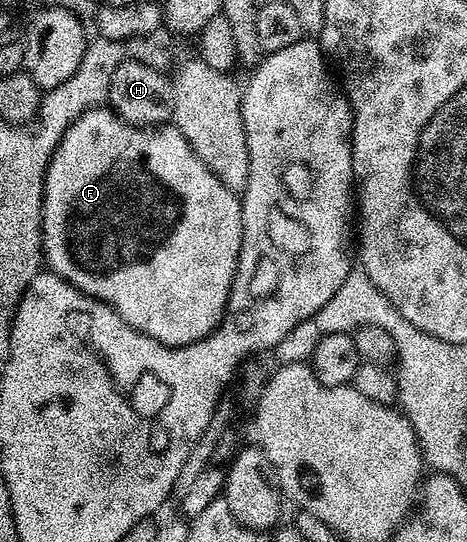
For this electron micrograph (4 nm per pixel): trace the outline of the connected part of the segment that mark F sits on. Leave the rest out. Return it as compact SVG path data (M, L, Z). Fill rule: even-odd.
M96 108L87 110L61 136L53 156L49 160L49 168L43 185L43 256L46 265L57 273L71 286L76 286L82 294L111 306L133 328L142 334L153 336L166 346L184 346L193 344L205 336L209 336L219 327L223 318L223 311L227 308L229 292L233 284L233 276L237 272L237 260L241 252L241 208L240 195L235 194L193 152L193 148L181 136L181 132L173 124L162 126L134 126L124 122L114 110L110 108Z

